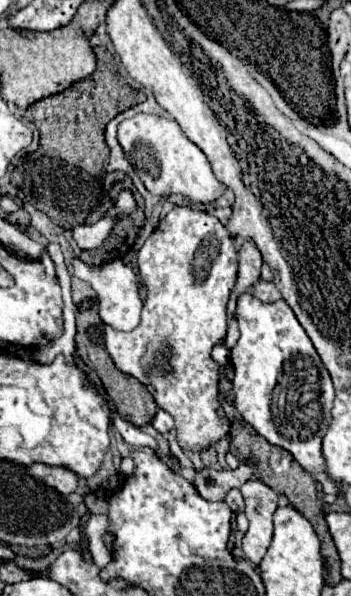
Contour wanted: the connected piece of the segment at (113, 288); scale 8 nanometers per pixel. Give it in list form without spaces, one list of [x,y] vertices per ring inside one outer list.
[[[74,258],[72,274],[86,280],[96,290],[98,302],[100,302],[100,318],[104,320],[104,324],[110,324],[120,330],[134,330],[140,324],[142,298],[140,298],[140,288],[138,288],[138,276],[120,258],[100,264],[100,266],[88,266],[88,264],[80,262],[78,258]]]

